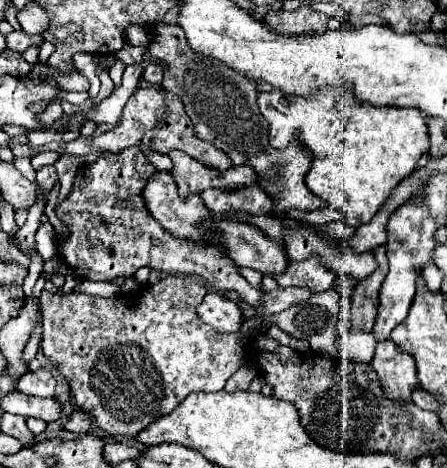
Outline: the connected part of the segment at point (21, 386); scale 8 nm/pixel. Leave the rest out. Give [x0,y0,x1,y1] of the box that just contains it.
[17,368,55,398]

